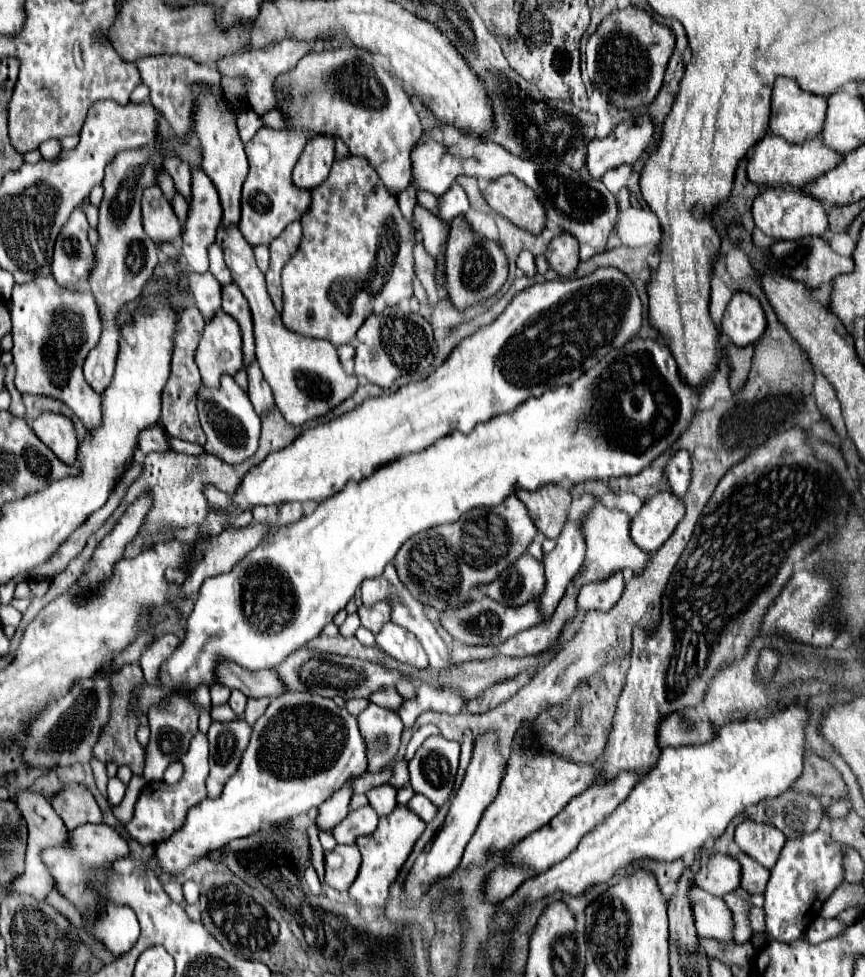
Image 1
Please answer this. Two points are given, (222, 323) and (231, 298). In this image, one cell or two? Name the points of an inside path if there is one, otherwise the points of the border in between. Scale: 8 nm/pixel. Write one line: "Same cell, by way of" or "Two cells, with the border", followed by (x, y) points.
Two cells, with the border (221, 311), (233, 316), (240, 325), (245, 366)

